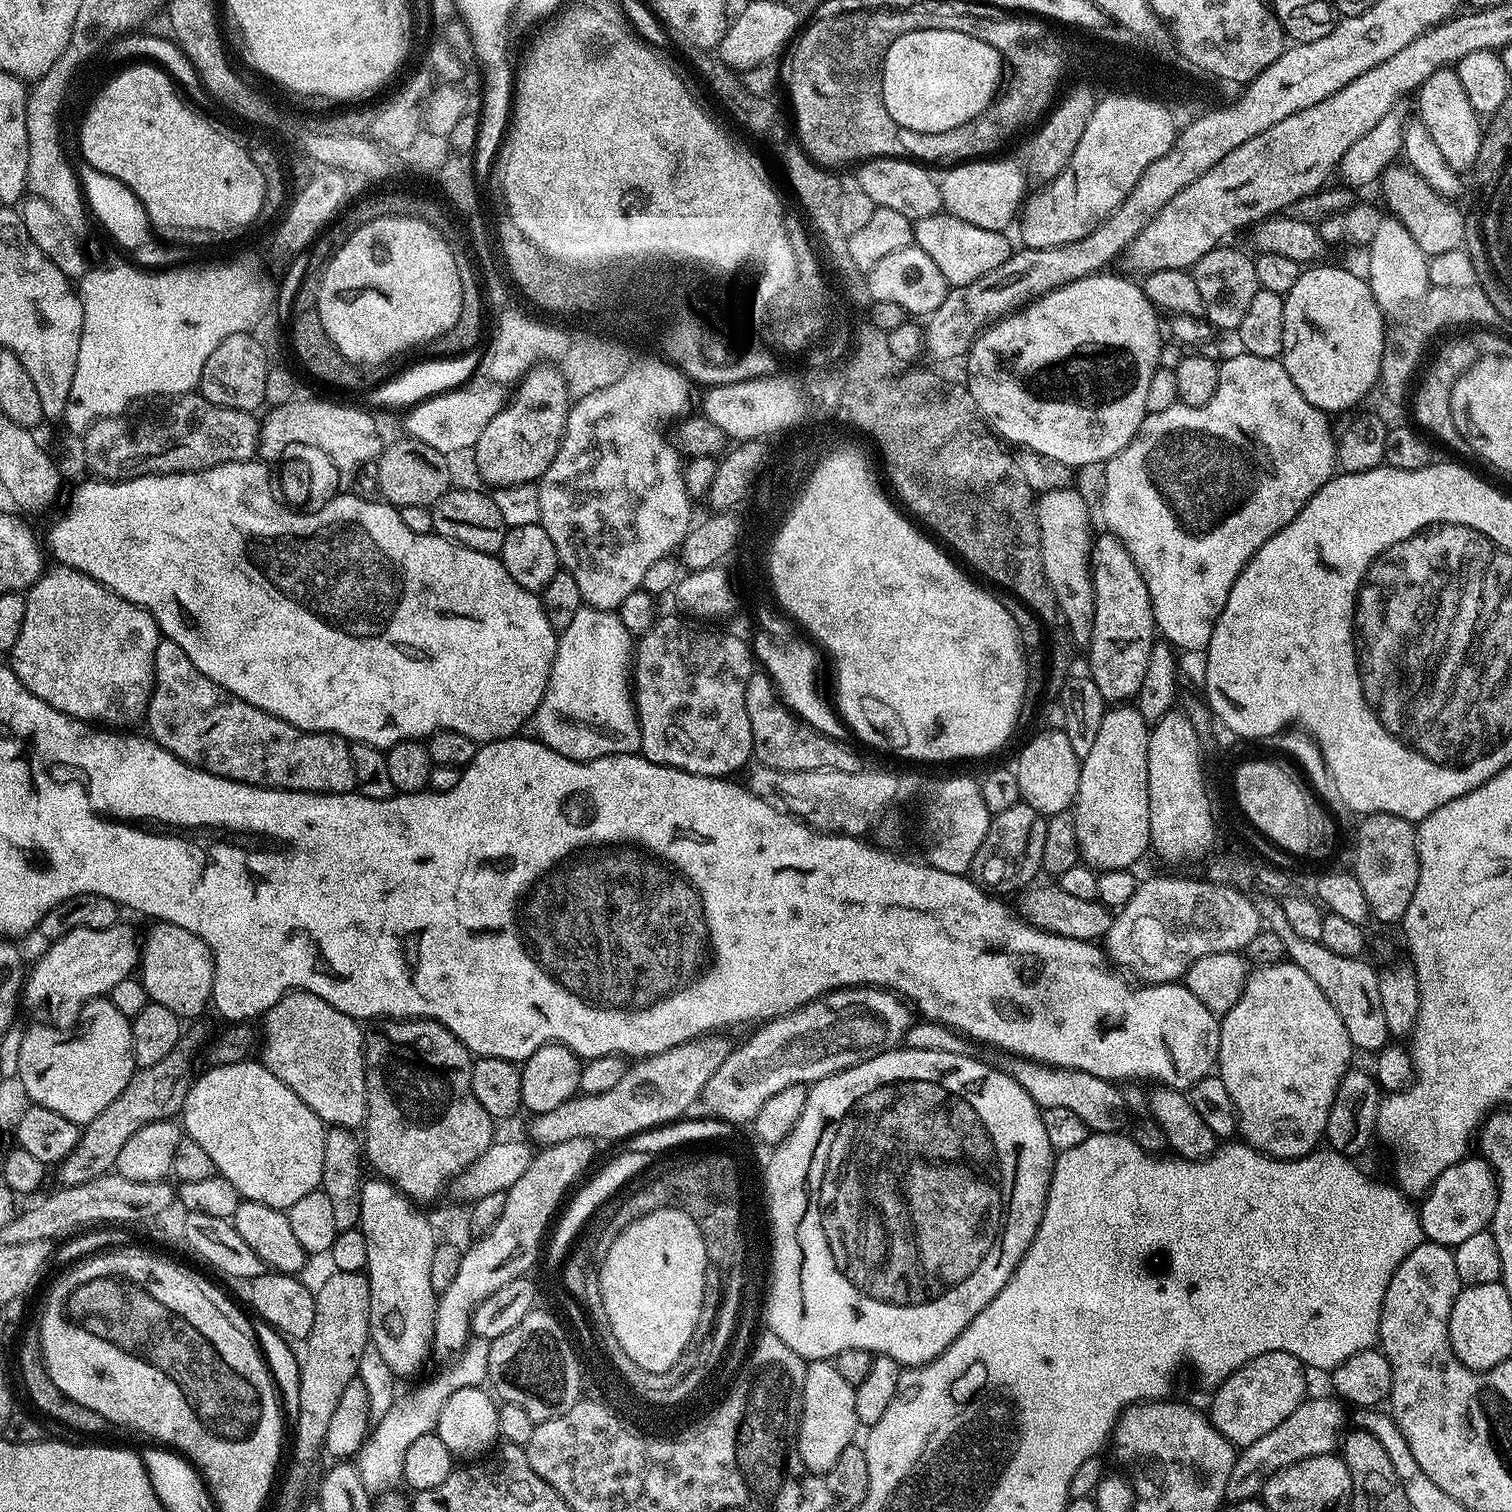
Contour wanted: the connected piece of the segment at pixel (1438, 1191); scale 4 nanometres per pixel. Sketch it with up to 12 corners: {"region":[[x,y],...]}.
{"region":[[1482,1158],[1442,1170],[1418,1204],[1434,1244],[1491,1225],[1496,1175]]}

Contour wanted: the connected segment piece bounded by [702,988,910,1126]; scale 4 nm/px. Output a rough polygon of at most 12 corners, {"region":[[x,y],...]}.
{"region":[[839,988],[767,1021],[706,1082],[736,1126],[897,1047],[909,1007]]}

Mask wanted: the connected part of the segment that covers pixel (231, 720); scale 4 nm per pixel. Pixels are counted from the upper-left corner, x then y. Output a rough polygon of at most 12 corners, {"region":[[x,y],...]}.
{"region":[[154,650],[147,735],[260,788],[356,786],[352,749]]}

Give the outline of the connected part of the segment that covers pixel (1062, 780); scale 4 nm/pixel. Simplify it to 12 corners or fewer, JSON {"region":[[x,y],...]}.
{"region":[[1064,731],[1017,754],[1021,801],[1047,818],[1075,805],[1081,760]]}

